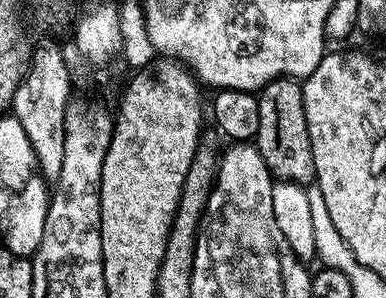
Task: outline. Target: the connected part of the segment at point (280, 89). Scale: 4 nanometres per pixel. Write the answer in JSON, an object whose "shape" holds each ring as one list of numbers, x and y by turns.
{"shape":[[277,77,262,86,257,98,260,107,260,127,256,144,271,174,275,178,295,183,313,182,314,156,304,115,301,84,292,77]]}

